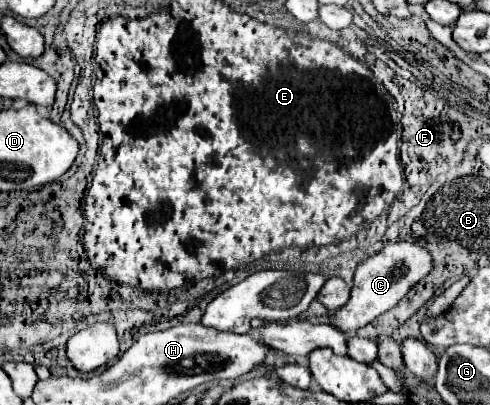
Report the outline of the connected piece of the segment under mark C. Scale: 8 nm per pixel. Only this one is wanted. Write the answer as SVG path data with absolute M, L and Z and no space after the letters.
M412 242L386 244L380 252L368 256L366 260L362 260L362 264L358 264L354 272L352 296L344 308L328 314L330 324L338 326L340 332L344 332L346 336L352 336L358 328L370 324L374 318L394 308L410 292L410 288L416 286L416 282L424 280L424 276L430 274L430 270L432 254L426 248L420 248Z

